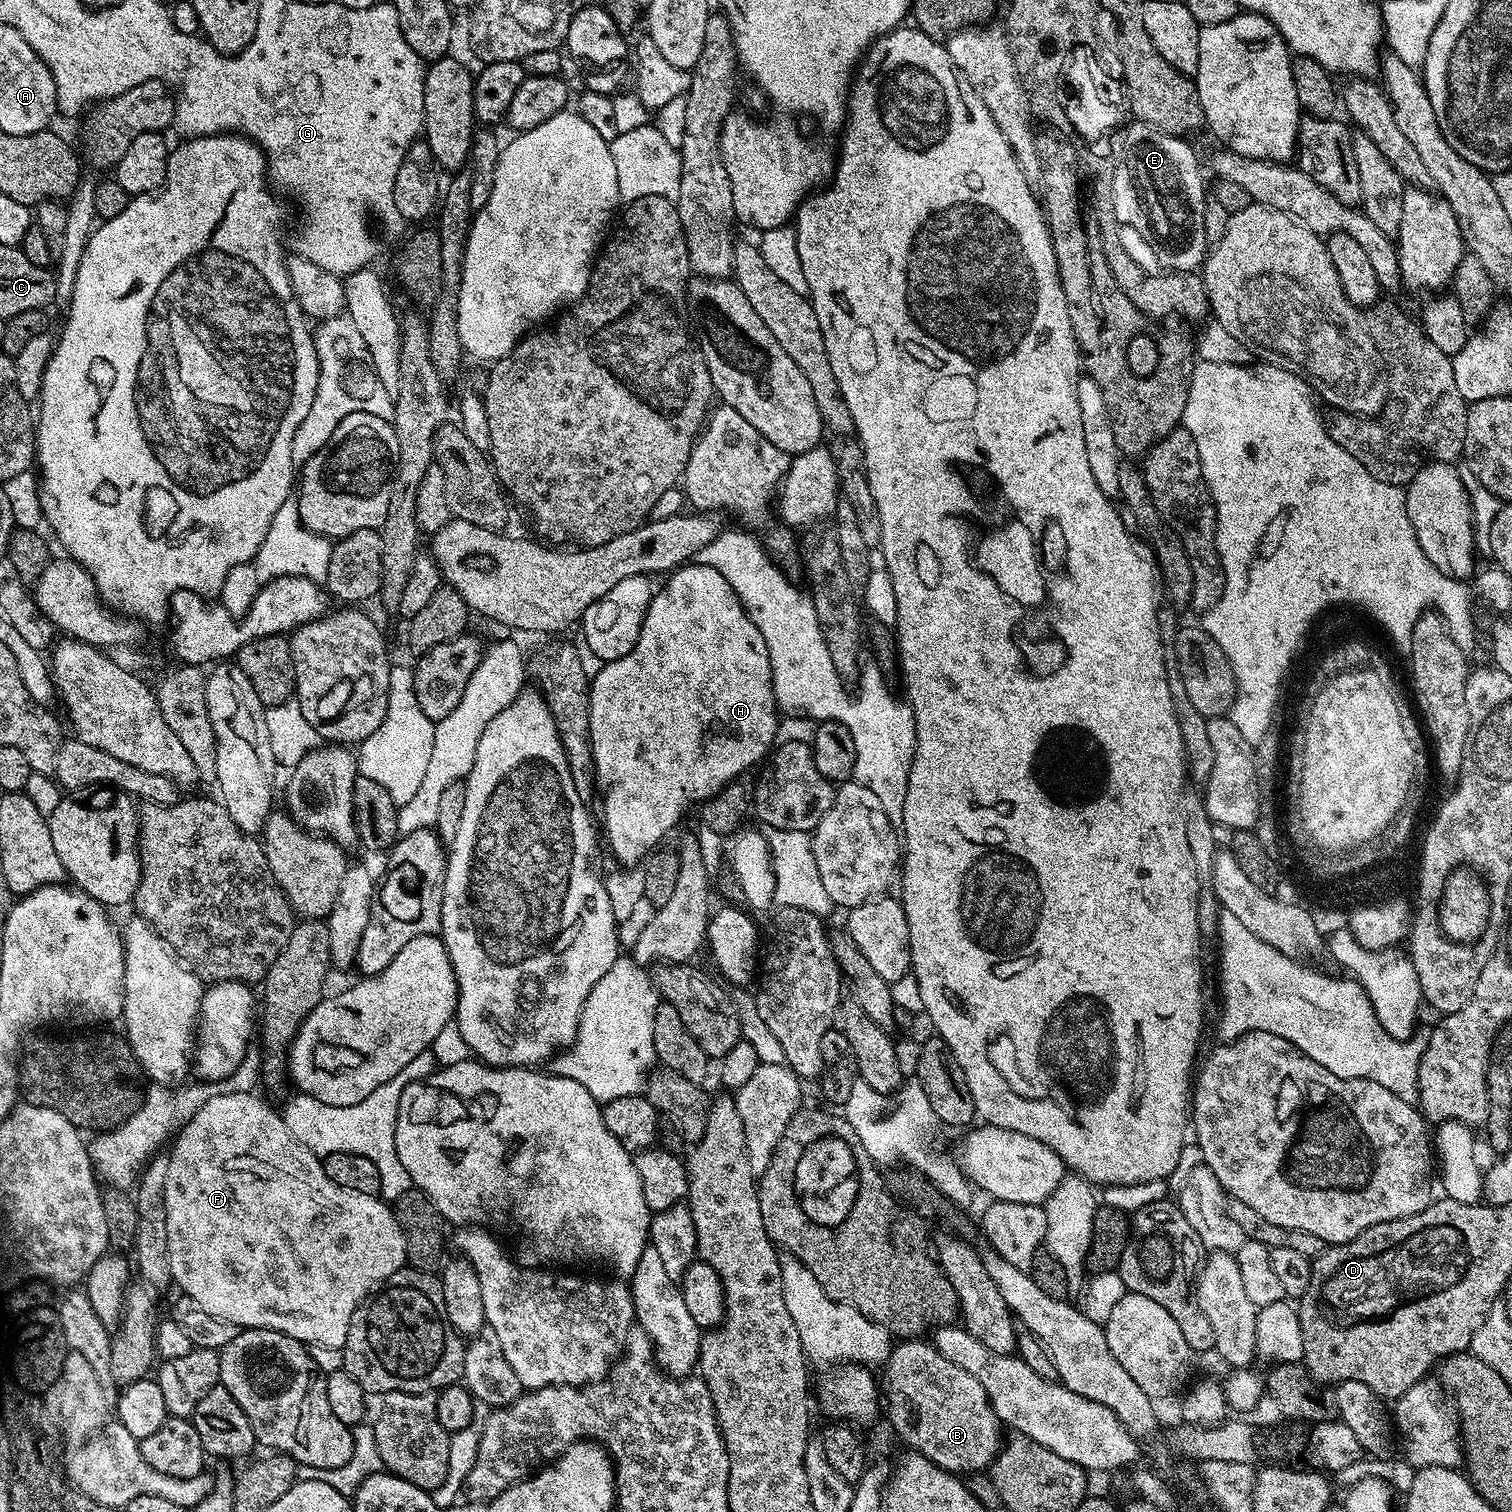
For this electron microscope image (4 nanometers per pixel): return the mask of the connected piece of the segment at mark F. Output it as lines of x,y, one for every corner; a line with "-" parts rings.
232,1093
212,1098
206,1106
198,1110
198,1114
194,1114
189,1124
174,1136
176,1145
172,1152
170,1151
168,1177
164,1183
168,1261
172,1279
175,1287
180,1287
180,1292
196,1302
198,1307
214,1318
237,1324
242,1330
278,1330
312,1348
343,1348
350,1322
366,1298
371,1297
381,1285
392,1279
395,1272
405,1267
406,1242
400,1223
396,1220
395,1211
379,1195
360,1194
330,1182
321,1157
302,1146
302,1142
298,1142
298,1138
290,1134
290,1126
286,1126
283,1115
277,1109
275,1112
266,1101
259,1100
257,1096
253,1093

